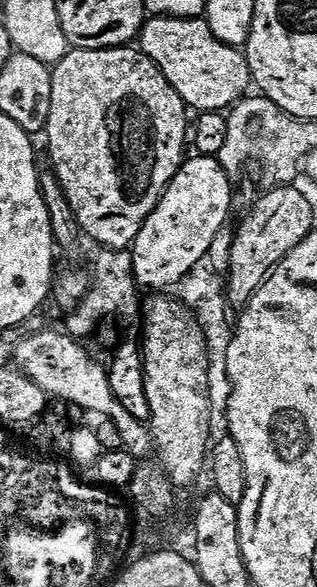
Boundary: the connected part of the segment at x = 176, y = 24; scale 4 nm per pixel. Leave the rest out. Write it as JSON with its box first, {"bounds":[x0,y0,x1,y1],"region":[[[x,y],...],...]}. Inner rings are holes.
{"bounds":[141,17,253,111],"region":[[[148,17],[142,28],[141,49],[148,58],[153,60],[153,64],[157,64],[157,68],[163,73],[165,80],[169,80],[169,84],[192,111],[230,111],[250,91],[247,89],[252,89],[253,79],[246,53],[242,49],[217,40],[217,36],[213,36],[209,24],[203,18]]]}

